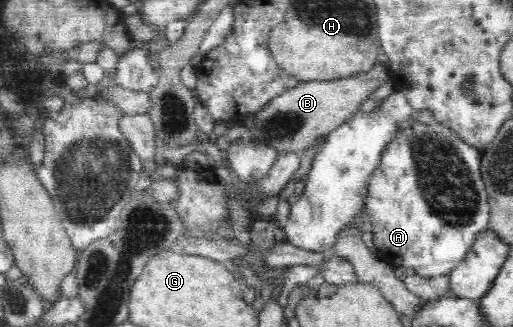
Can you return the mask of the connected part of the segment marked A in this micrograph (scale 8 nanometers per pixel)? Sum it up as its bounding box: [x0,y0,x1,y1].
[364,121,491,278]

